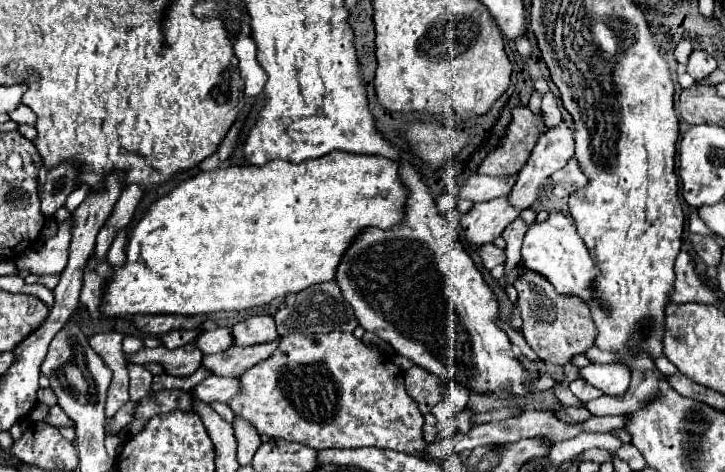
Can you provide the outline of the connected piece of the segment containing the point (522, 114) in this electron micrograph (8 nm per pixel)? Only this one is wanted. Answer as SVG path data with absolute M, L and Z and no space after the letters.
M514 107L512 121L506 127L498 147L492 149L478 167L482 175L518 175L526 165L538 137L544 133L542 113L534 113L528 107Z

